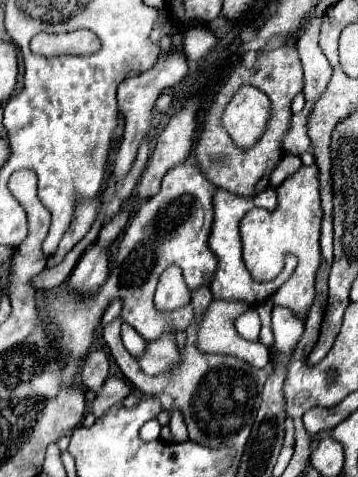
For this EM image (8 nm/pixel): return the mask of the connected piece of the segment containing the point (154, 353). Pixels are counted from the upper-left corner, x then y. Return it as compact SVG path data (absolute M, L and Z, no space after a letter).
M167 329L159 339L147 341L145 351L135 357L139 361L139 367L147 375L159 375L175 365L179 361L179 349L175 343L175 331Z

